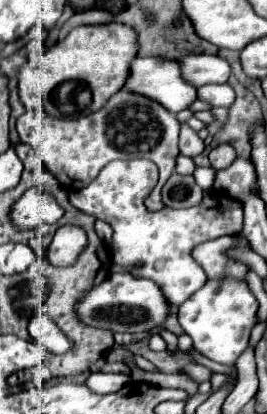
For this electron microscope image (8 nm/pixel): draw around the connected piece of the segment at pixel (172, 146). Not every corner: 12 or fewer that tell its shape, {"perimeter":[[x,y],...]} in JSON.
{"perimeter":[[119,90],[99,112],[19,116],[59,184],[89,186],[111,160],[153,160],[161,186],[179,156],[179,120]]}

